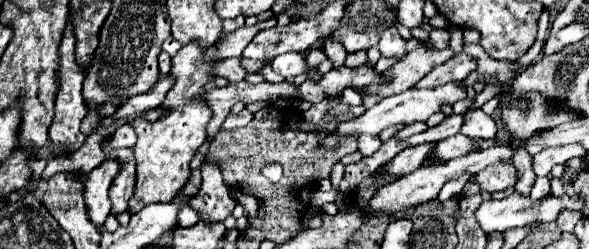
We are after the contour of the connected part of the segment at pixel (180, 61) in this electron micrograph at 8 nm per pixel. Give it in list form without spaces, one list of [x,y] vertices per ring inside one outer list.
[[[186,44],[172,58],[172,72],[176,84],[168,92],[164,100],[164,108],[168,108],[168,116],[158,122],[146,122],[142,118],[132,122],[132,128],[138,134],[138,142],[134,146],[136,154],[136,190],[130,198],[128,210],[130,214],[140,212],[146,204],[166,202],[178,196],[182,186],[190,178],[190,160],[198,152],[198,148],[206,140],[206,124],[212,116],[210,108],[198,96],[204,92],[204,84],[214,76],[210,74],[212,62],[202,62],[204,48],[198,44]]]

